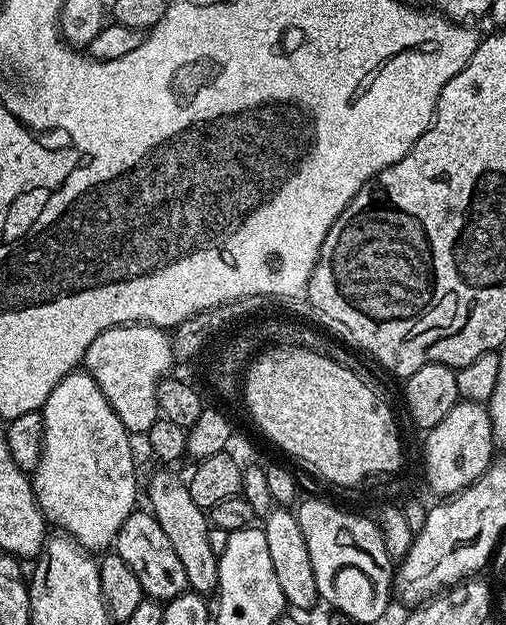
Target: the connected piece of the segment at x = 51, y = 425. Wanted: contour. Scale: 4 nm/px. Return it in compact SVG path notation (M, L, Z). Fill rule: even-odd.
M77 368L64 377L50 392L42 407L44 415L44 447L40 463L31 475L32 487L45 519L53 527L61 526L63 533L79 542L89 552L103 551L115 543L122 524L137 509L136 458L132 455L132 442L128 429L110 408L110 400L91 374Z

